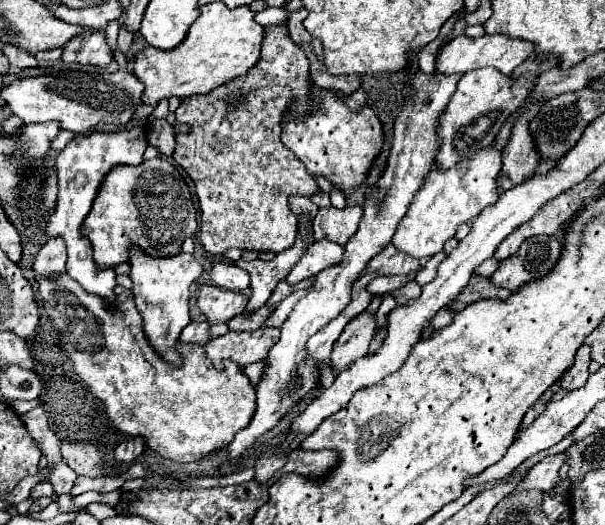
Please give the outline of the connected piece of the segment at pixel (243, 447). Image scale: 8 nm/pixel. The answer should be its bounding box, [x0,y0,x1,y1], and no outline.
[227,72,459,464]

